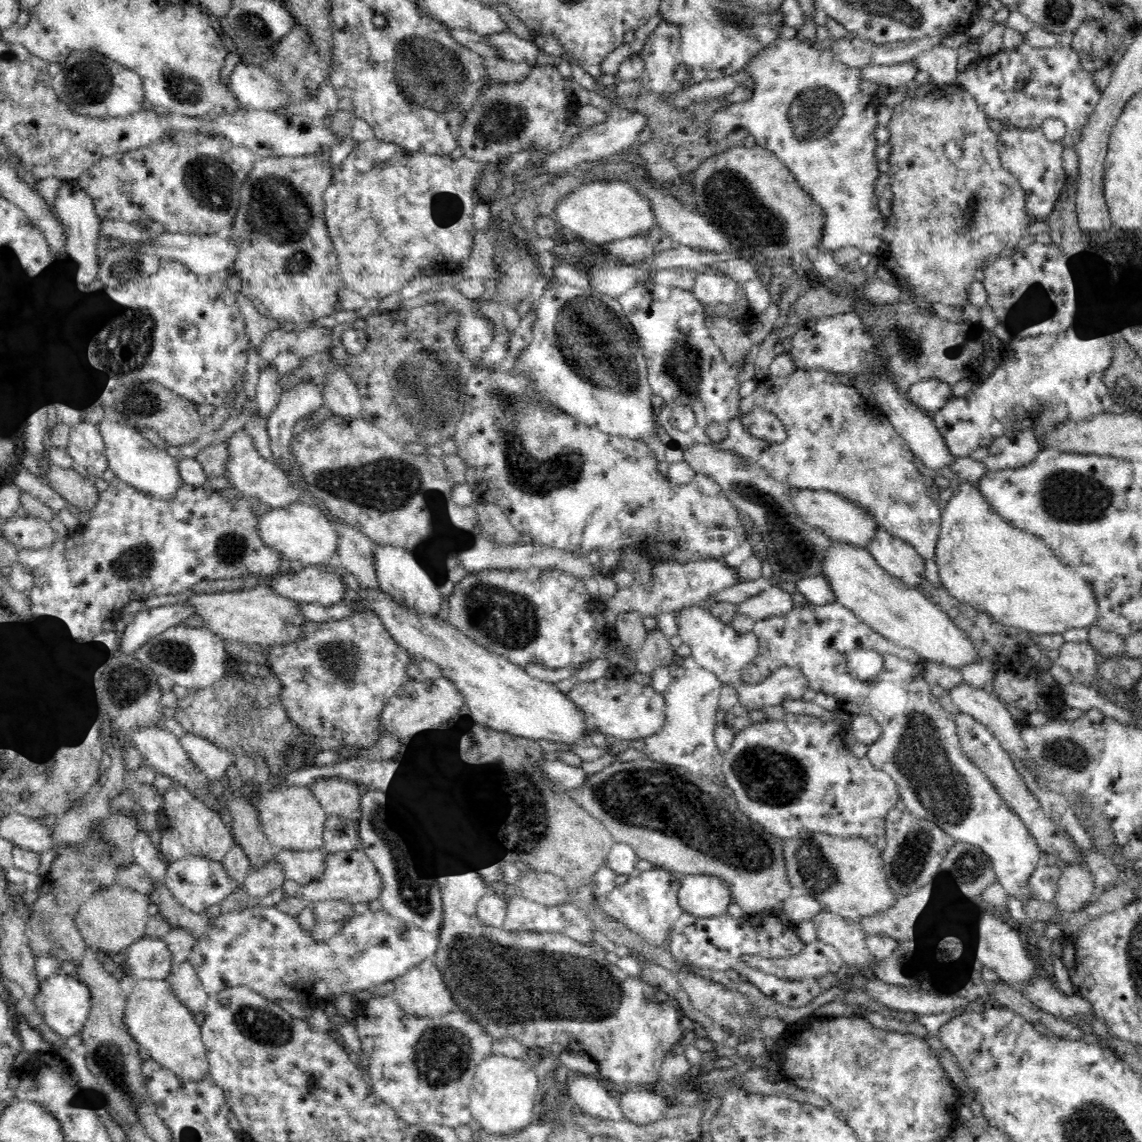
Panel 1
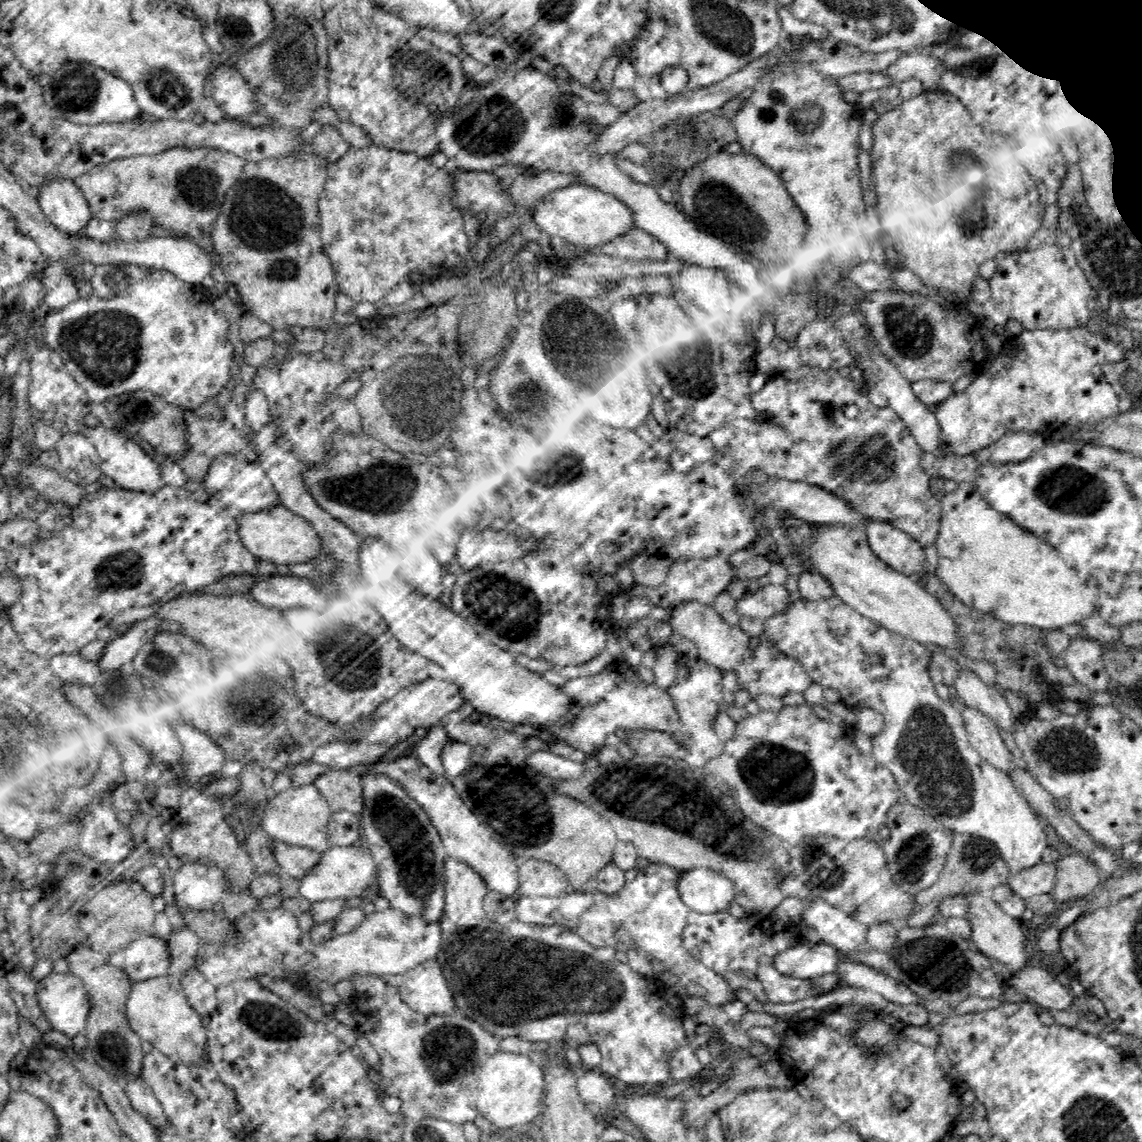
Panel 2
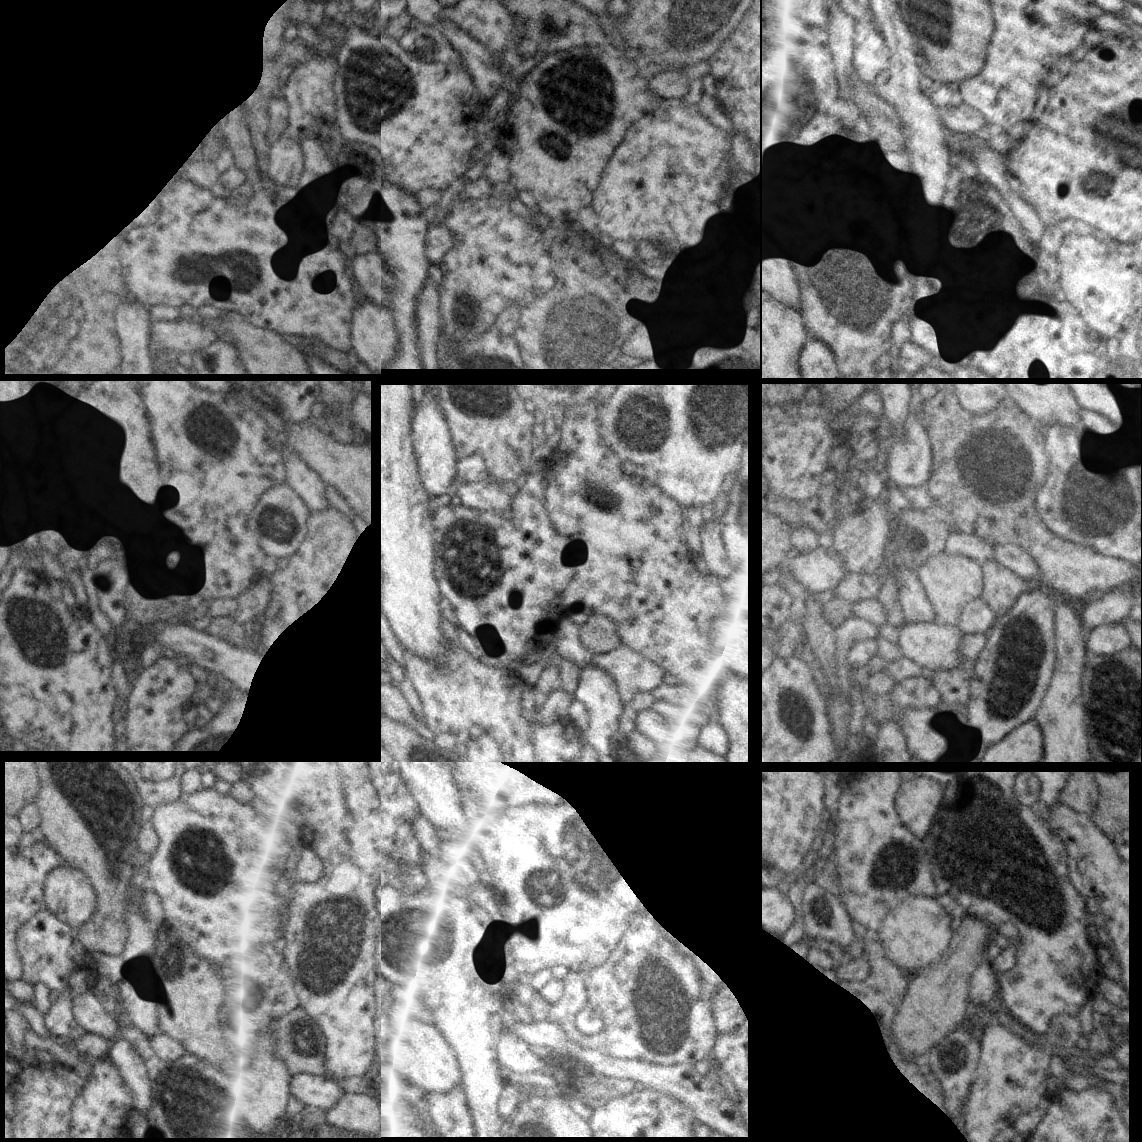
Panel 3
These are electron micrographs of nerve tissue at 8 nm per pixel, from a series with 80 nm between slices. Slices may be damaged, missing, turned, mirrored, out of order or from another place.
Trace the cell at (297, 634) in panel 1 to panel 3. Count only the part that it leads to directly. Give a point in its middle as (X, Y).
(276, 368)

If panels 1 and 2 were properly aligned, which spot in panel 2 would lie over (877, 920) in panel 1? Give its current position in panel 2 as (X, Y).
(885, 915)

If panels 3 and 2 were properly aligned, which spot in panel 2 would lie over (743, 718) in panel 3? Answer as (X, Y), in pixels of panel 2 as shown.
(816, 555)

